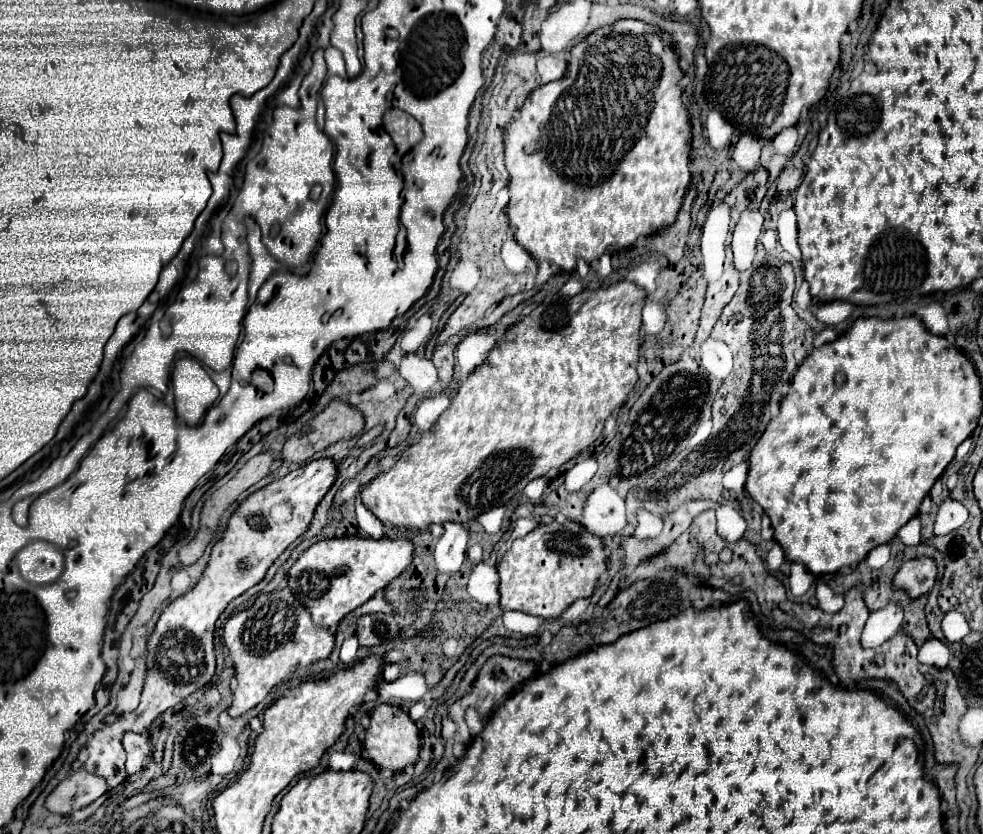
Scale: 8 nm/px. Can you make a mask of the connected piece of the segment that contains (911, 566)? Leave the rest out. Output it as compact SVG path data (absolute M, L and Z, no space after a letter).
M915 558L905 562L899 572L895 574L895 586L905 588L911 598L927 594L935 586L937 578L937 564L933 558Z

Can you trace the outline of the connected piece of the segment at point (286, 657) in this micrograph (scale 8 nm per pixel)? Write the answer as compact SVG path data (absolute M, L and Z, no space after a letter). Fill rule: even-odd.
M283 588L257 596L251 608L231 616L223 630L223 644L233 660L237 680L227 712L231 718L239 718L263 702L279 682L287 680L295 666L327 660L333 650L333 634L327 628L315 628L303 604L291 596L289 588Z

